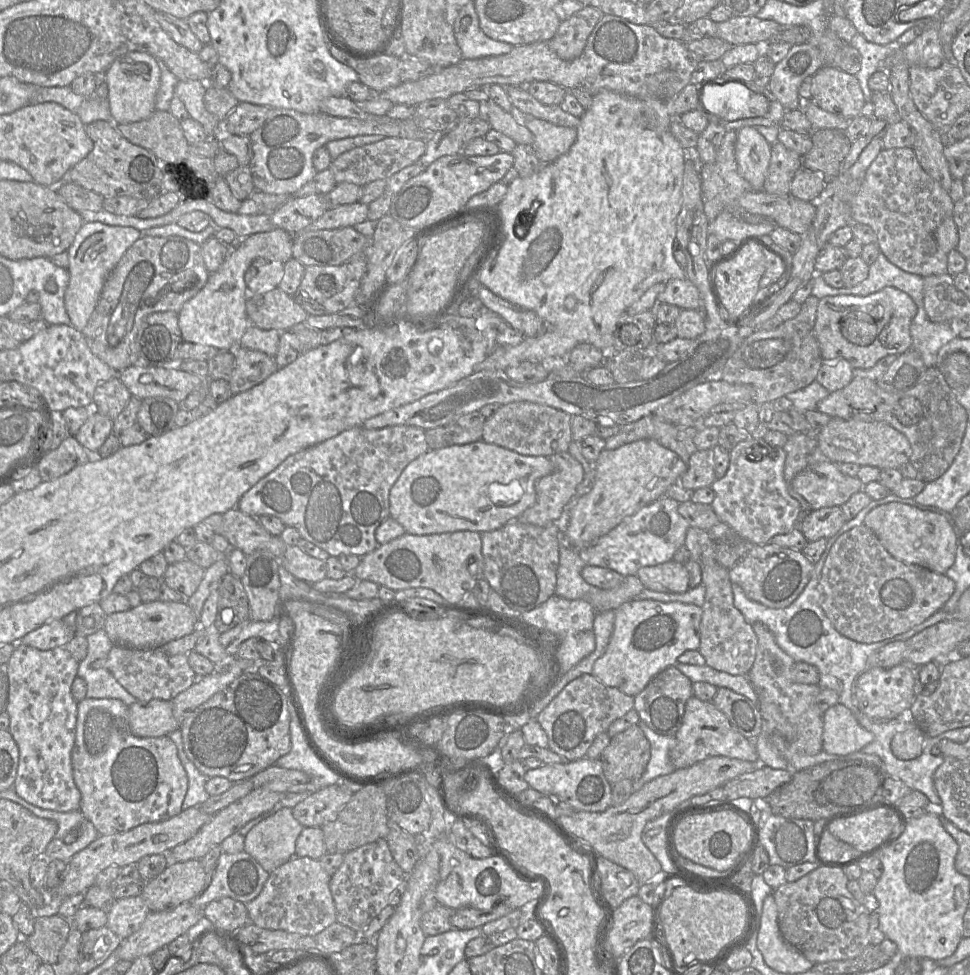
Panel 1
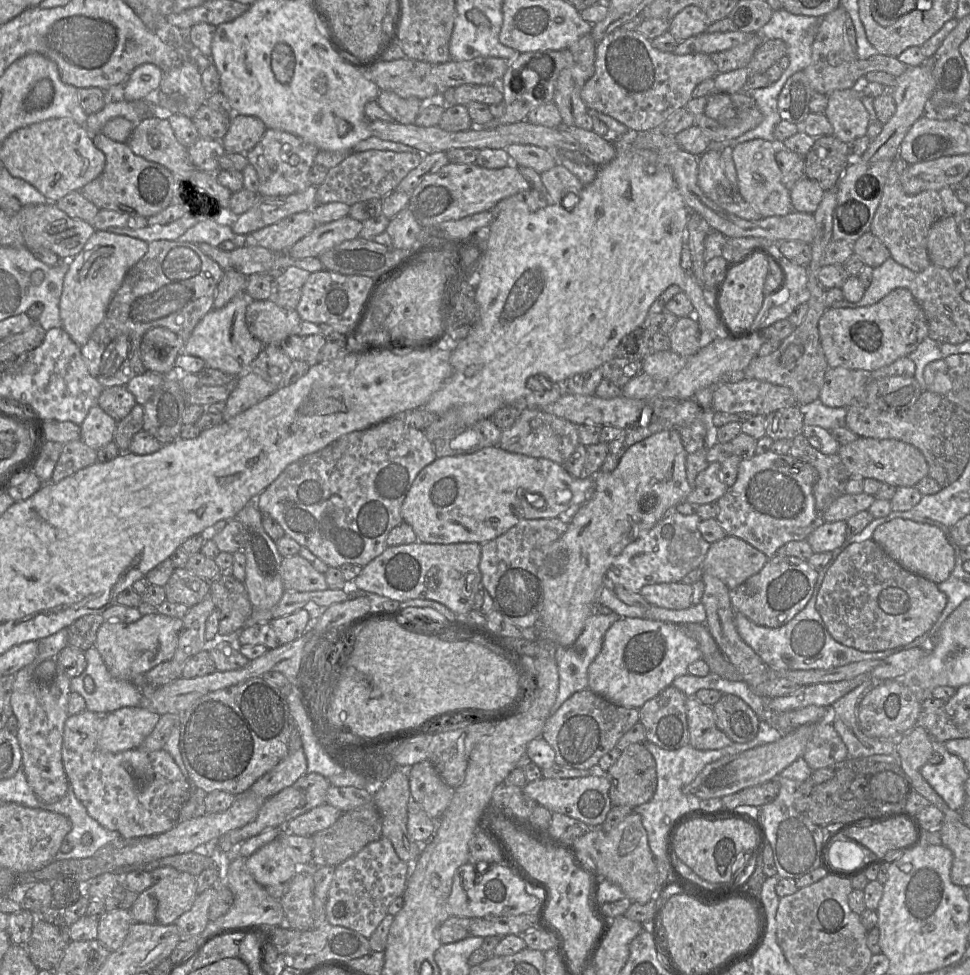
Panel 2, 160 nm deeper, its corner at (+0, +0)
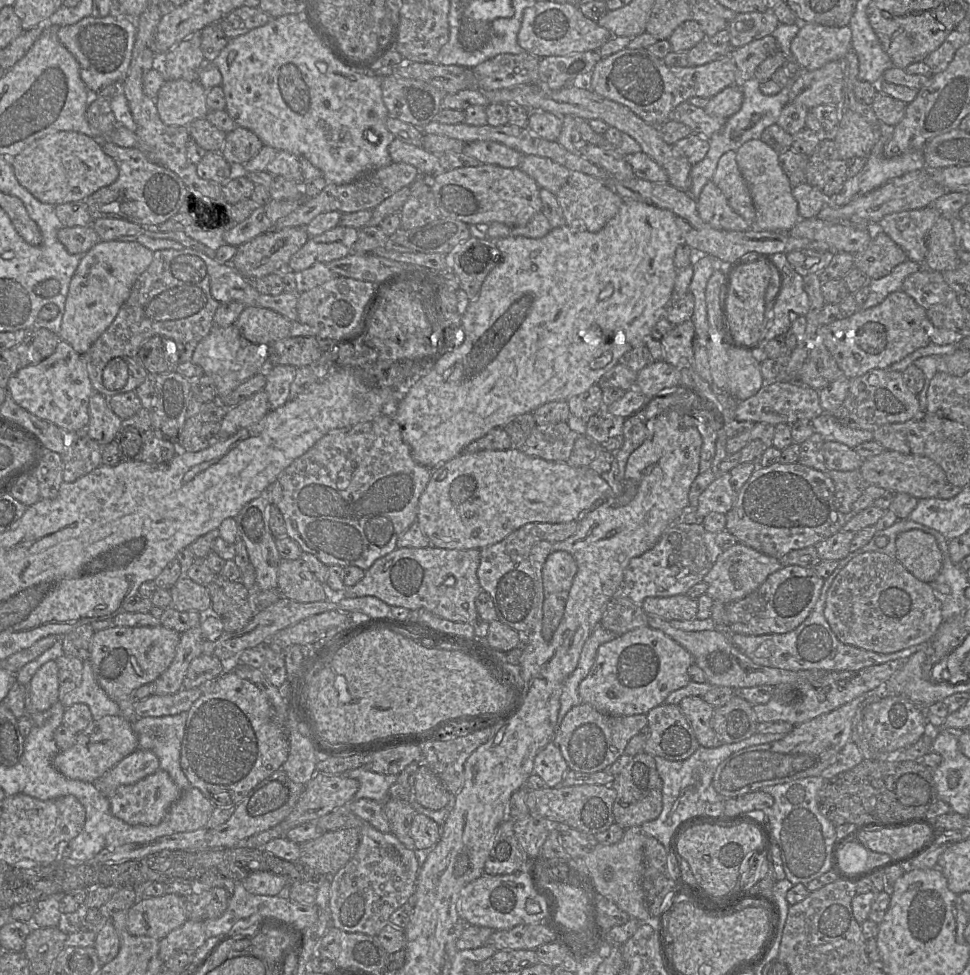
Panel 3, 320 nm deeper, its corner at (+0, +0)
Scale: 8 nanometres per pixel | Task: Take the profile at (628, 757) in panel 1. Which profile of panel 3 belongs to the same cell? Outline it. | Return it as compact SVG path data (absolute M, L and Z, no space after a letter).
M641 751L631 758L623 770L614 776L611 784L616 792L613 804L614 822L624 829L641 826L643 823L656 819L662 811L662 786L655 758Z

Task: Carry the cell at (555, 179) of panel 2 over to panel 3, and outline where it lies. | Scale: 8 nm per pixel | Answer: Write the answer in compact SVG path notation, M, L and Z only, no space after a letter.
M571 171L556 197L562 208L566 226L573 232L600 231L618 214L624 202L623 198L607 187L602 180L577 171Z

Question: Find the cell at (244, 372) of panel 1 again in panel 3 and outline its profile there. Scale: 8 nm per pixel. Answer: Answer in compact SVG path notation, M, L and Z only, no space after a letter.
M264 389L238 406L226 409L218 440L226 440L239 430L258 423L269 411L268 395Z

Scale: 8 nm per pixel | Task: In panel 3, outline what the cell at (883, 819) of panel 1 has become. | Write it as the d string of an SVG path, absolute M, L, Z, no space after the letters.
M912 824L896 828L865 831L859 835L861 844L874 854L887 854L901 859L913 851L928 845L933 833L925 824Z

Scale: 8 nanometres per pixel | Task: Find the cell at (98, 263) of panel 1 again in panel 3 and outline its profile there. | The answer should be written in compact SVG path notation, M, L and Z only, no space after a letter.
M100 240L79 262L70 281L59 337L80 355L85 354L109 327L128 299L137 278L148 268L153 252L138 242Z

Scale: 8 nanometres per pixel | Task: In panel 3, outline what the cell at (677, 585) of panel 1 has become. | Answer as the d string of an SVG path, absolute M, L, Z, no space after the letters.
M680 594L670 597L647 597L642 603L647 615L656 615L667 621L687 621L696 618L698 601Z

